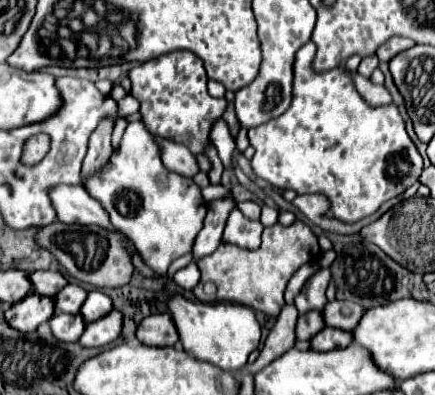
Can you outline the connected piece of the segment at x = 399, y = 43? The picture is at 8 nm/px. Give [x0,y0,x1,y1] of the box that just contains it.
[379,37,415,61]

